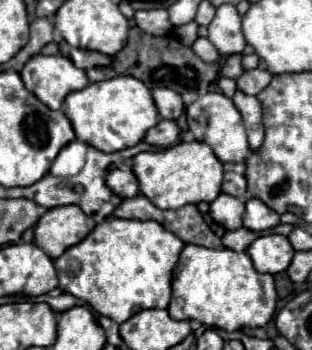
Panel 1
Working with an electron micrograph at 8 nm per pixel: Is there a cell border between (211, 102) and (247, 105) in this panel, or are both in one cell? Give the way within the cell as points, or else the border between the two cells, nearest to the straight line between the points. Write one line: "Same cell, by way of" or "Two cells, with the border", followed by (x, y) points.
Two cells, with the border (231, 98), (231, 100), (234, 102), (234, 105), (236, 106), (236, 109), (238, 109), (240, 115), (242, 116), (251, 152)

